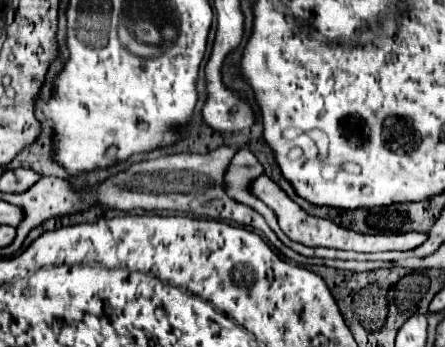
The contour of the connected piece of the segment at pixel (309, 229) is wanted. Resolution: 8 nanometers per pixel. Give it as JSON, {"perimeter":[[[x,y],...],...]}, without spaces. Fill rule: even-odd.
{"perimeter":[[[262,175],[254,181],[252,191],[256,197],[260,197],[262,201],[266,201],[266,205],[276,213],[282,231],[288,231],[288,237],[292,241],[298,241],[302,245],[308,247],[332,247],[332,249],[350,249],[350,251],[406,251],[406,249],[414,249],[418,245],[422,245],[426,241],[426,233],[400,233],[400,235],[364,235],[364,233],[354,233],[352,229],[342,229],[340,225],[334,225],[332,221],[320,219],[320,217],[312,217],[308,215],[304,209],[300,209],[300,205],[296,205],[280,187],[278,183],[274,183],[270,177]]]}

